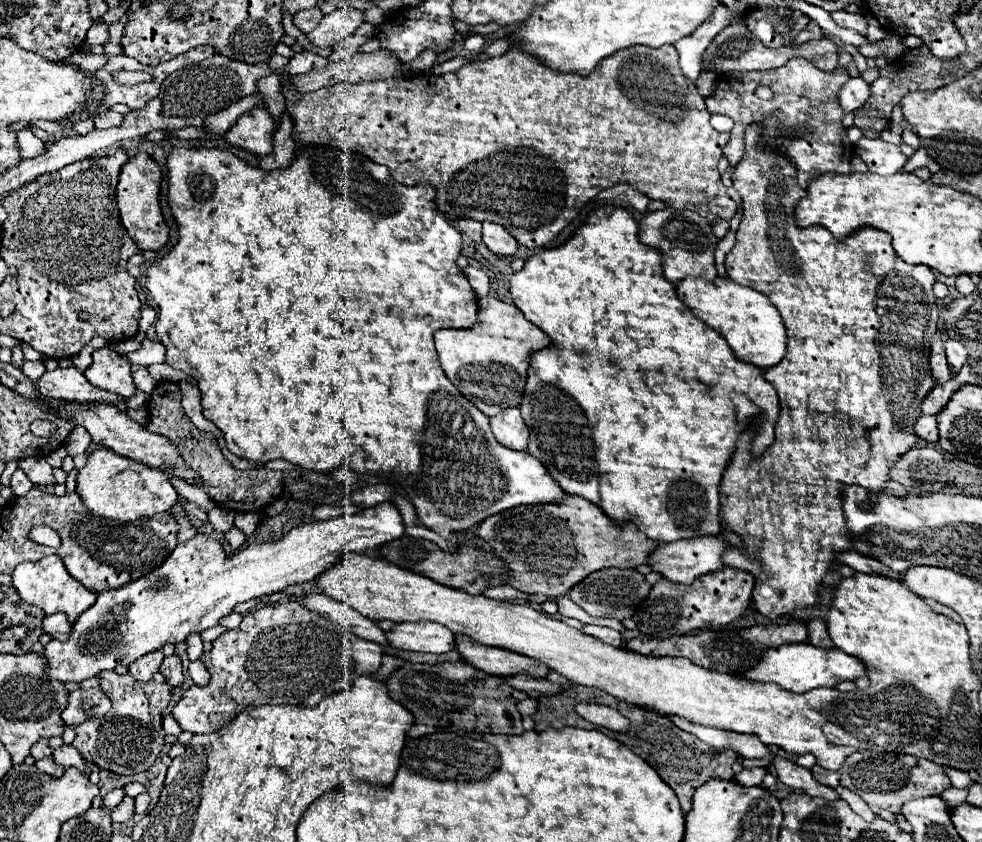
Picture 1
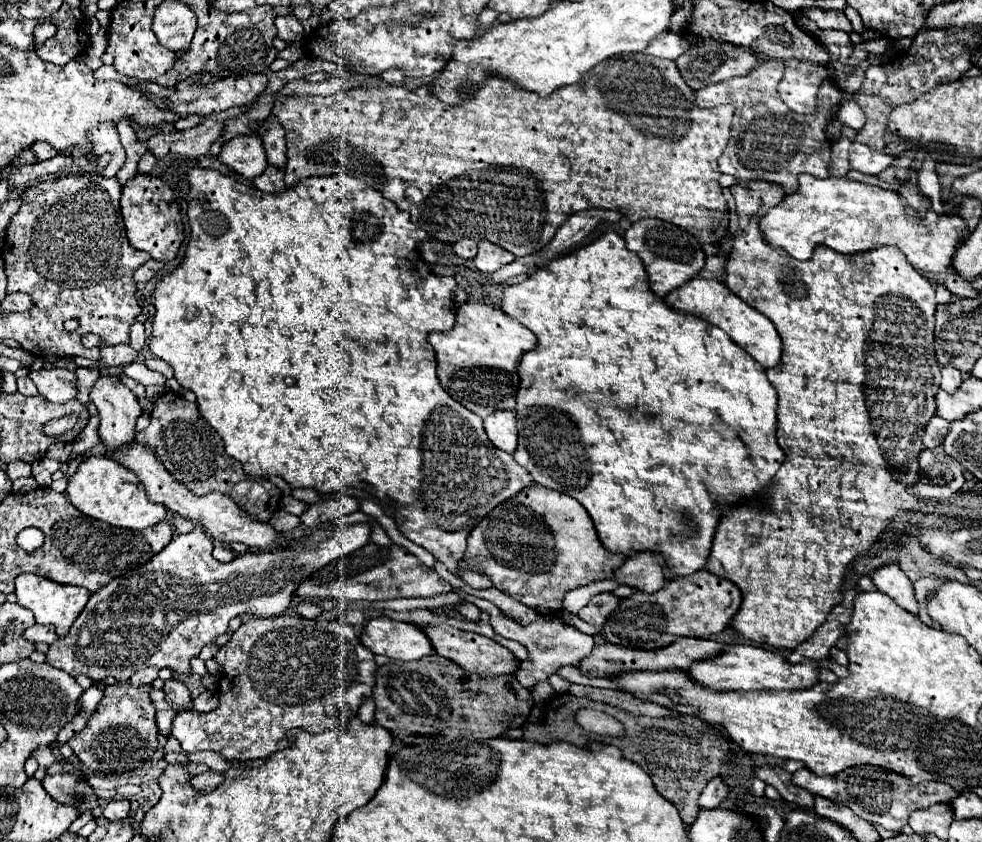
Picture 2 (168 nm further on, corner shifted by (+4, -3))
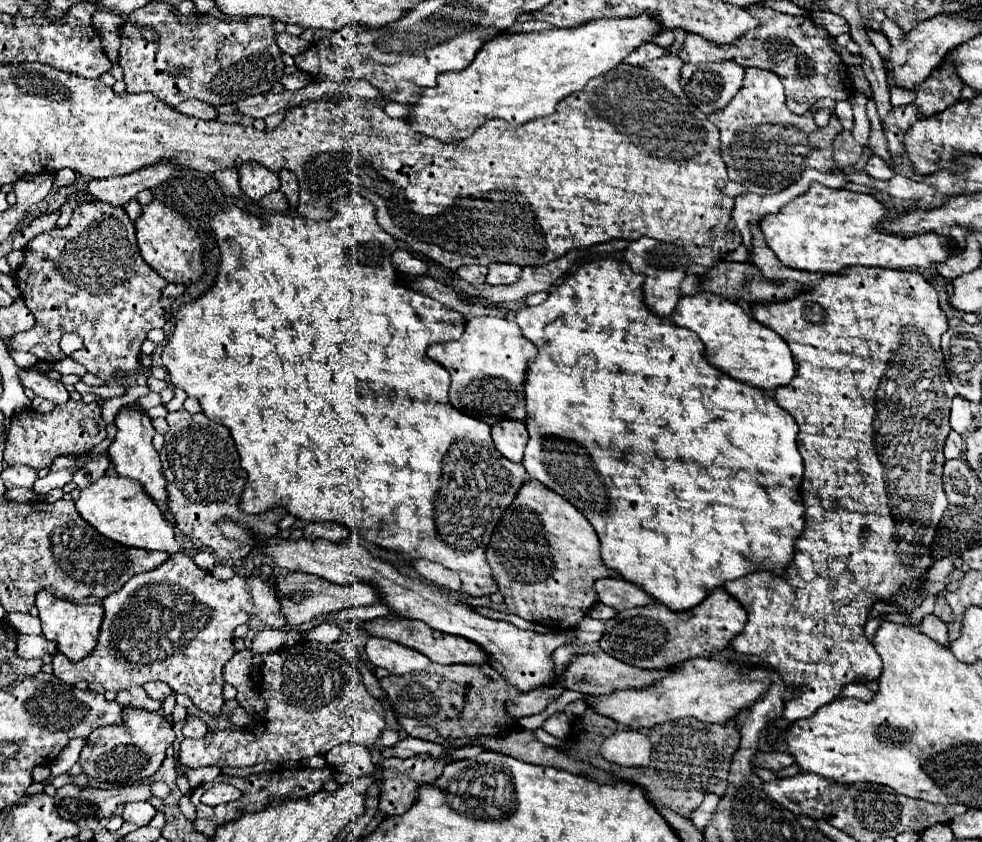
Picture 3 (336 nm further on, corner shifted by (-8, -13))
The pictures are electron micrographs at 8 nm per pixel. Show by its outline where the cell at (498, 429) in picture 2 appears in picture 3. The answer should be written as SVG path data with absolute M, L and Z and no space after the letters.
M503 419L491 427L491 435L493 435L493 443L497 451L505 459L515 461L515 463L523 461L523 451L527 443L527 429L523 421Z

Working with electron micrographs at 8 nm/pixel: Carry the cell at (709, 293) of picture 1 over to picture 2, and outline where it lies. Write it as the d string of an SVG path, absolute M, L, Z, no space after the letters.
M695 277L689 283L683 283L675 291L671 291L665 301L675 307L677 311L687 311L687 313L697 313L699 317L707 319L709 323L717 325L723 329L741 349L745 349L763 369L771 369L779 363L781 357L781 337L775 329L775 325L761 313L757 313L753 307L745 305L745 301L735 295L725 283L715 281L715 279L703 279Z

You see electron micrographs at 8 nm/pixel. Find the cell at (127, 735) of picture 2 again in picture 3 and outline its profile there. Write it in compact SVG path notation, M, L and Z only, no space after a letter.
M125 707L125 725L95 729L79 755L79 765L87 777L107 783L135 783L151 777L165 759L165 749L175 741L171 725L159 715Z

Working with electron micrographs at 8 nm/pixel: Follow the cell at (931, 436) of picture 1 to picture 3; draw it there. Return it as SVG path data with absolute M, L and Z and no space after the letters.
M949 433L945 441L945 457L947 459L959 459L963 455L963 439L959 433Z

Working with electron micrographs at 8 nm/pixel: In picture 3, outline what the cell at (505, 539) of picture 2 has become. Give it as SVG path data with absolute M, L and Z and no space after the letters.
M535 479L523 481L513 503L505 509L503 517L495 525L491 543L487 547L487 563L491 565L493 579L499 585L501 595L509 613L519 615L527 621L541 623L551 631L573 629L587 613L587 609L597 603L597 593L593 593L593 581L601 577L615 577L611 569L605 569L599 559L599 541L595 529L585 521L585 517L549 487L537 483Z

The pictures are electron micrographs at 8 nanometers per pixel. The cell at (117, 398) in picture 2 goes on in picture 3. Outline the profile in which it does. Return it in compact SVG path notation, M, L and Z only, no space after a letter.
M123 407L119 411L119 415L115 417L115 425L117 425L117 435L113 439L113 445L109 447L109 455L111 455L111 463L115 465L115 471L121 477L129 477L135 479L141 489L159 505L159 509L163 513L169 513L169 497L165 491L165 477L161 471L161 461L159 461L159 453L155 451L151 439L155 435L155 429L151 425L151 419L139 411L137 407Z

